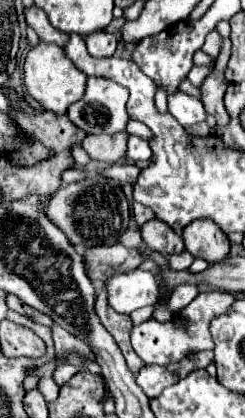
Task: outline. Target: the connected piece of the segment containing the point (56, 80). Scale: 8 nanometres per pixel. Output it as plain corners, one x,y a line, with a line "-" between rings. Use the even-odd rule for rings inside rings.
40,40
34,48
30,48
30,52
24,60
24,86
26,86
28,94
44,106
44,110
52,110
56,114
66,114
66,108
84,96
86,74
80,72
78,68
74,68
72,60
66,56
66,52
62,48

